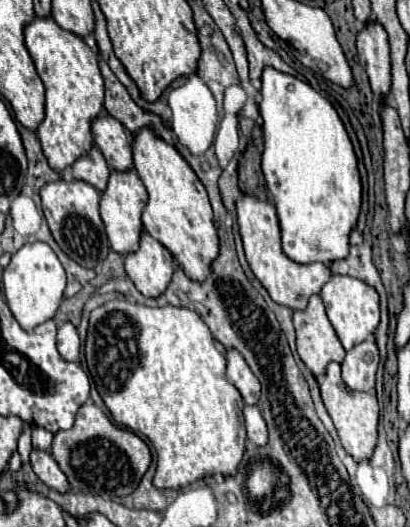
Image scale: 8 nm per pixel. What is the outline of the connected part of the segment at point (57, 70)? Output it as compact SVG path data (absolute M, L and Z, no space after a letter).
M35 17L25 25L25 47L45 85L45 117L37 127L43 153L57 171L73 165L93 145L91 121L103 111L103 77L97 55L71 31L61 29L53 17Z

